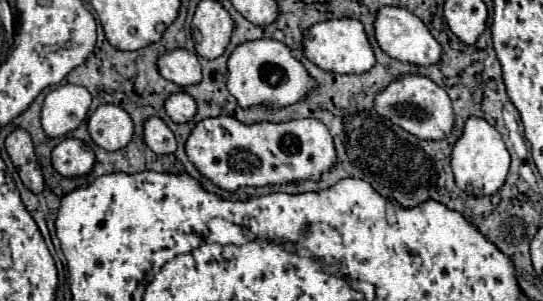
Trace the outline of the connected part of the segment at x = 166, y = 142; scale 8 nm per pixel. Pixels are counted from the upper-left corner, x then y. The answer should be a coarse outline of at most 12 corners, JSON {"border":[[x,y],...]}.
{"border":[[162,118],[144,122],[144,142],[156,154],[176,150]]}

